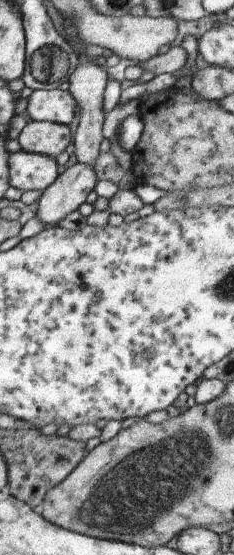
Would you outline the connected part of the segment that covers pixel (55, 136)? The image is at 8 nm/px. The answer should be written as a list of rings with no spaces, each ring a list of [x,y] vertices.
[[[31,120],[16,139],[21,150],[54,158],[72,143],[71,135],[67,124]]]

